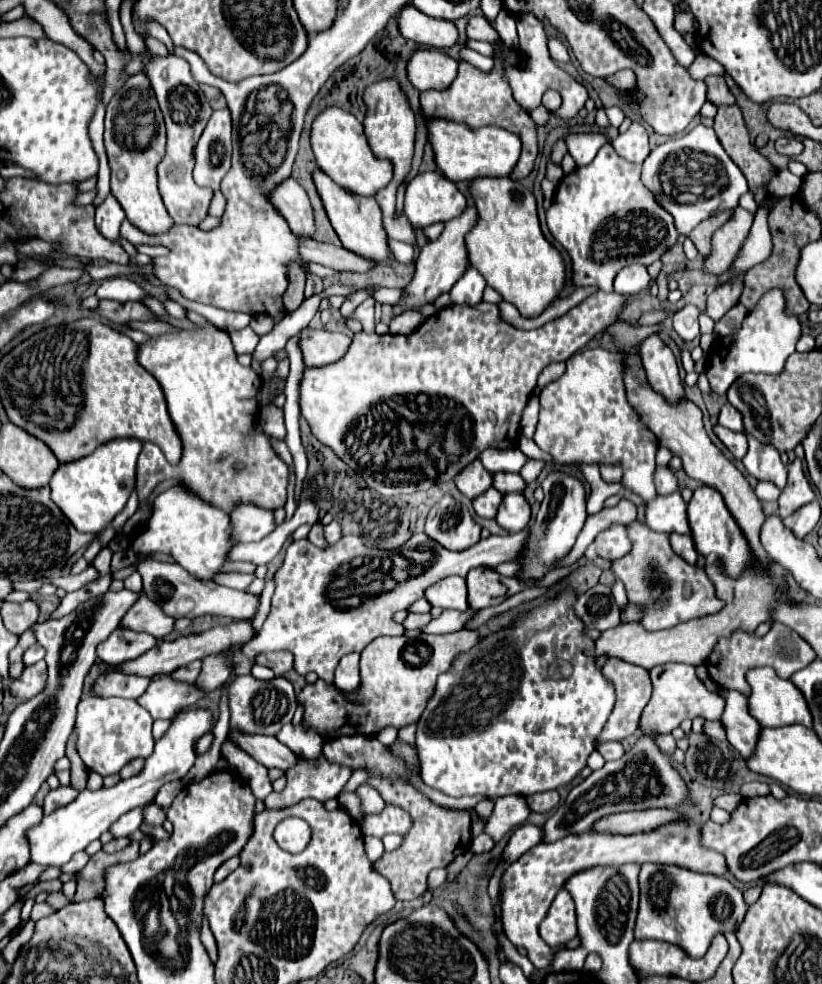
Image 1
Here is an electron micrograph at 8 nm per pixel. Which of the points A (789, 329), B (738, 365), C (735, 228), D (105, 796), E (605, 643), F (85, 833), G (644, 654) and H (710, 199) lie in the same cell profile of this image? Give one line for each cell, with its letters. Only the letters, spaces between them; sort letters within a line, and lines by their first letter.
A B
C
D F
E G
H

